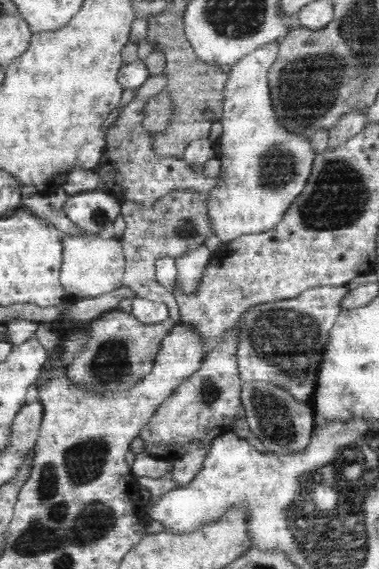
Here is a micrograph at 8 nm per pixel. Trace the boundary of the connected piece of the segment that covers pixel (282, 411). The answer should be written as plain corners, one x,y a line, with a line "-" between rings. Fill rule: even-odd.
267,381
242,382
241,400
253,436
267,451
285,456
303,453
309,447
315,427
315,415
310,403
298,401
290,391

